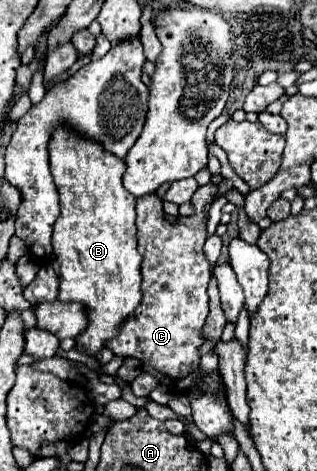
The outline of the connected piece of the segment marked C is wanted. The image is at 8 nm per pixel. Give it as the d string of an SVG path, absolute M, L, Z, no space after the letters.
M217 184L199 186L199 190L191 198L195 214L193 216L179 216L177 222L167 220L167 214L163 210L163 202L157 194L147 194L147 196L137 198L137 240L139 240L139 252L143 254L143 268L141 268L143 300L141 300L141 306L131 314L131 318L125 320L119 336L111 338L105 344L117 356L139 358L143 362L143 370L153 374L161 384L170 388L172 392L186 394L195 390L195 388L205 392L203 396L189 398L189 400L191 400L191 408L193 408L195 426L201 432L205 432L207 436L213 436L213 438L217 438L221 432L233 432L233 424L231 424L227 404L221 400L221 396L215 396L215 390L219 386L219 374L211 374L209 378L205 378L203 372L199 370L199 354L197 354L197 348L203 344L201 326L203 326L203 322L209 314L207 284L209 284L209 278L211 278L211 264L203 254L203 244L205 244L205 238L207 238L209 206L217 198L217 194L219 194Z

